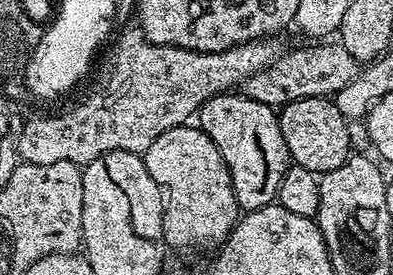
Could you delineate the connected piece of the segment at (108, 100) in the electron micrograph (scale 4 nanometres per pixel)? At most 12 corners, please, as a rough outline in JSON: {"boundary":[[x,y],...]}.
{"boundary":[[116,36],[92,102],[33,123],[39,165],[144,156],[211,96],[277,60],[252,39],[222,51]]}

